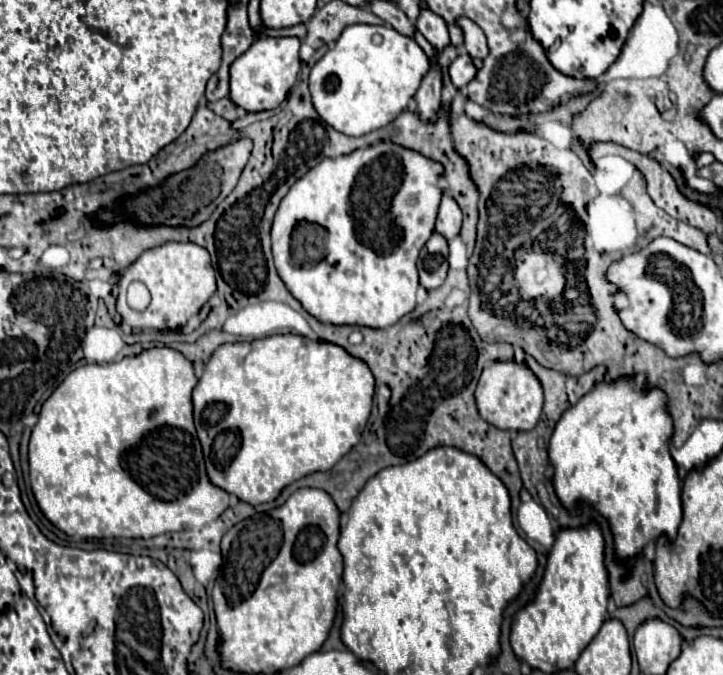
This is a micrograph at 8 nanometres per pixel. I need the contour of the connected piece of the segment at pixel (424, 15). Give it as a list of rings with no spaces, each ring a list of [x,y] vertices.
[[[430,8],[420,10],[420,16],[416,20],[416,28],[426,36],[426,40],[442,52],[444,46],[450,44],[450,36],[448,36],[448,28],[442,16],[434,14]]]

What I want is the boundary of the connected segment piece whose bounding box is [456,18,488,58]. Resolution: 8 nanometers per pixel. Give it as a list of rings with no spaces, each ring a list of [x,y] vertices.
[[[458,18],[456,24],[464,32],[466,52],[472,58],[484,58],[488,54],[488,46],[486,46],[486,36],[482,34],[482,30],[478,30],[478,26],[474,26],[474,22],[470,22],[470,18]]]

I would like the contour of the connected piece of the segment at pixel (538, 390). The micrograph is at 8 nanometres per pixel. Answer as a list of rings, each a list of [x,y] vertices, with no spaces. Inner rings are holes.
[[[516,360],[492,362],[482,370],[476,386],[476,404],[480,416],[500,430],[532,430],[542,412],[542,386],[534,372]]]

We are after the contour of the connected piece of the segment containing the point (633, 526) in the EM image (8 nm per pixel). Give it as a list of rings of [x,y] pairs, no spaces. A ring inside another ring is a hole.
[[[598,382],[590,394],[584,394],[554,428],[550,438],[550,462],[554,466],[554,488],[560,502],[578,512],[576,500],[590,502],[602,516],[608,518],[614,530],[614,546],[618,558],[632,558],[640,554],[648,540],[666,534],[674,540],[682,522],[680,476],[670,454],[670,434],[674,434],[674,420],[666,414],[666,394],[662,390],[642,390],[638,382]]]

